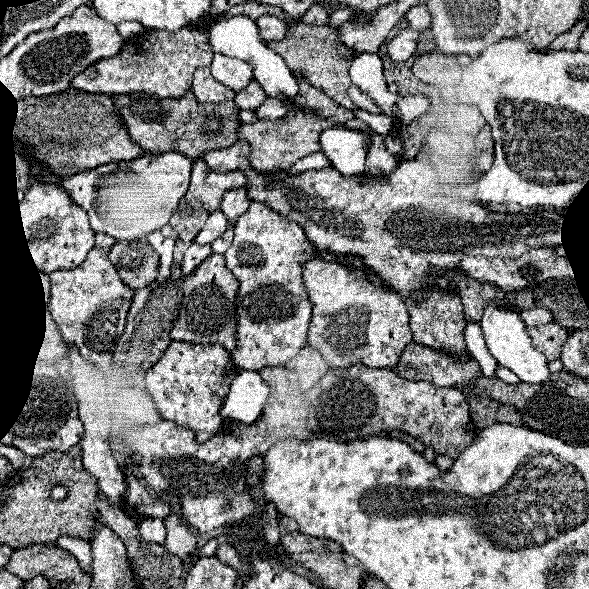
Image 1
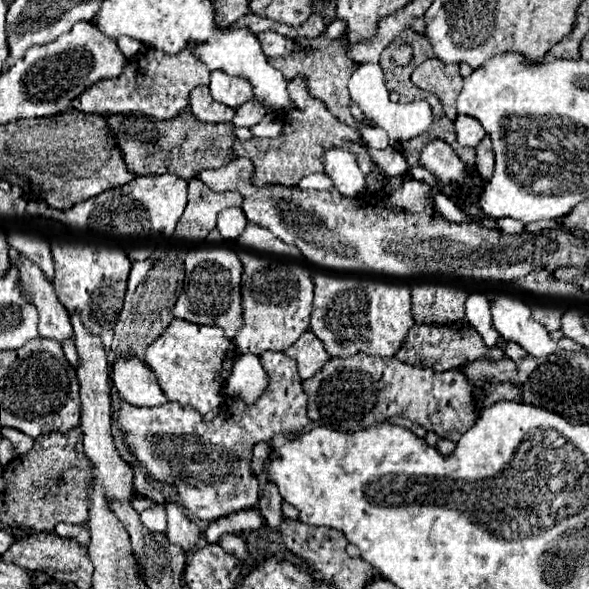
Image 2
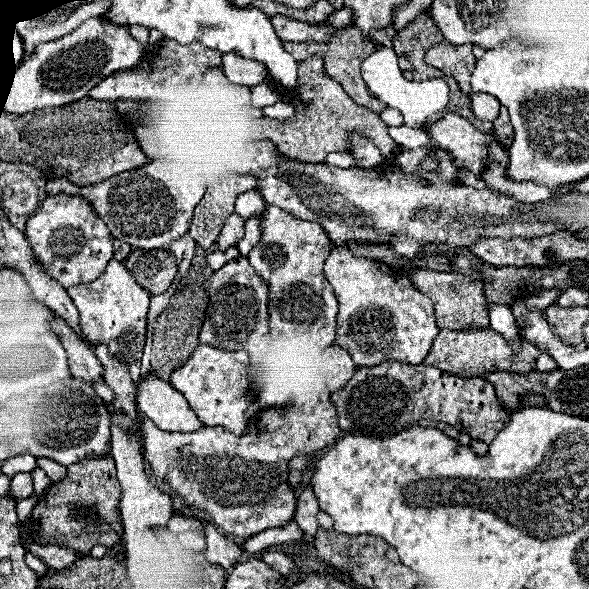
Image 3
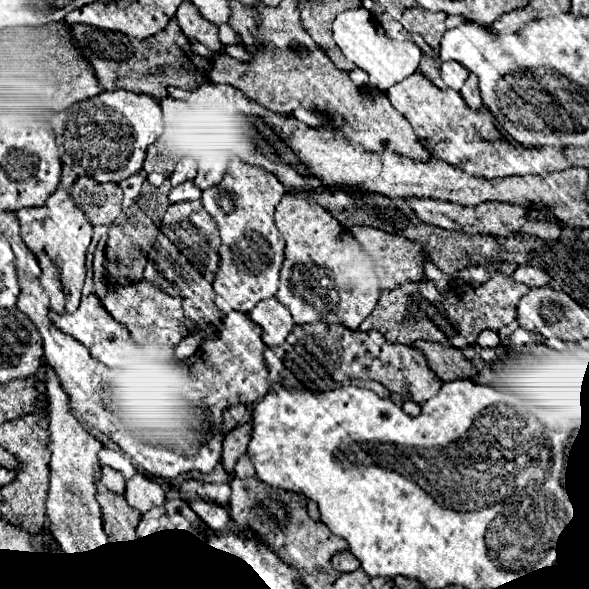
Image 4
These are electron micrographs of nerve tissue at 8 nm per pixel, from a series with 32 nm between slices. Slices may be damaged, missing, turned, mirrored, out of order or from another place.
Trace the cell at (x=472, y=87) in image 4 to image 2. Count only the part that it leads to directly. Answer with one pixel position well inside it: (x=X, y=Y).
(x=485, y=157)

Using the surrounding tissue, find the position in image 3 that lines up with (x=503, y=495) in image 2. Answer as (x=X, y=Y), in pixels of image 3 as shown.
(x=539, y=495)

